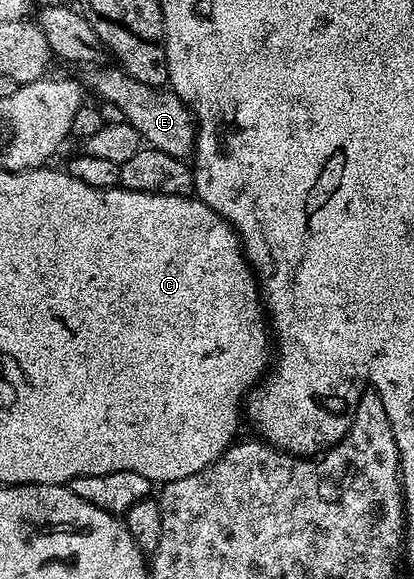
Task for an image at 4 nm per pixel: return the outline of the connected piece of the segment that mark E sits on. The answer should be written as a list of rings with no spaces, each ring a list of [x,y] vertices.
[[[95,65],[85,78],[88,92],[99,95],[100,100],[112,102],[120,108],[126,123],[139,131],[139,138],[148,147],[155,147],[161,153],[169,153],[178,159],[187,159],[195,149],[195,117],[186,105],[170,89],[145,85],[129,77],[122,67]]]

